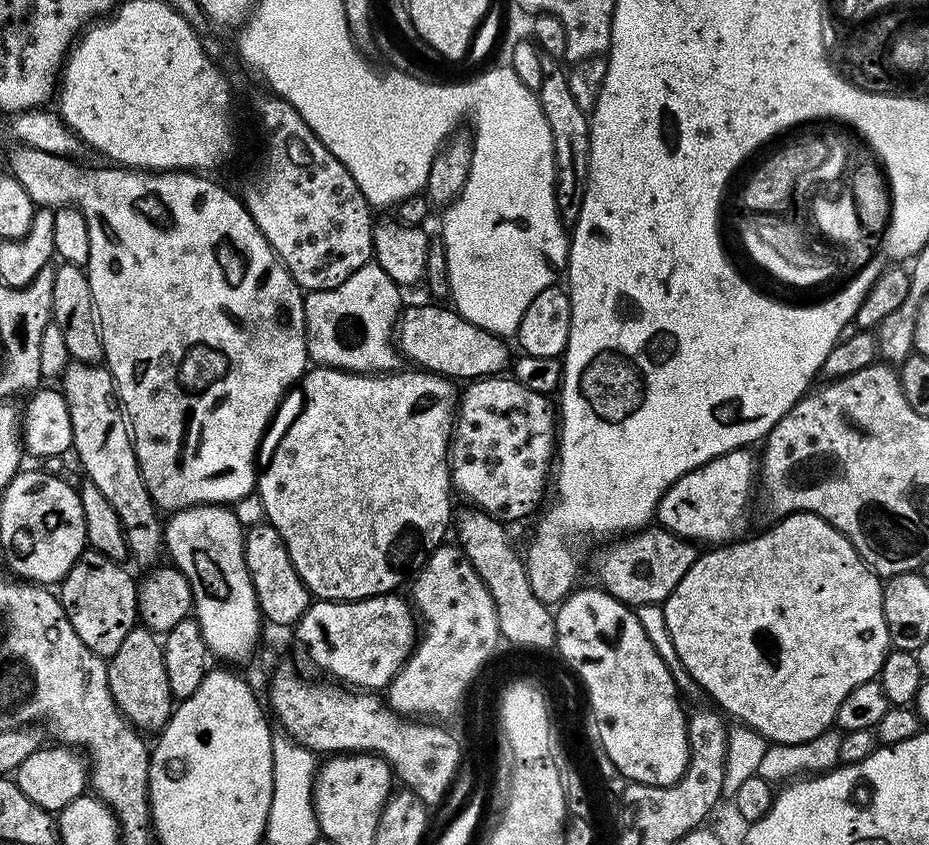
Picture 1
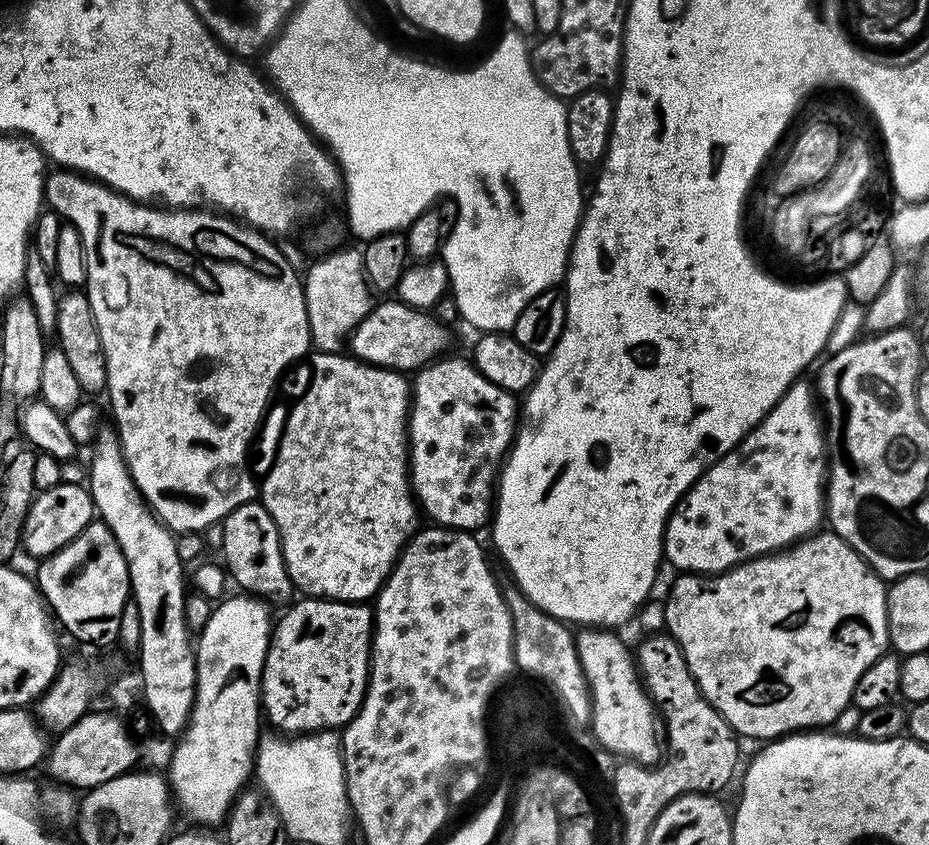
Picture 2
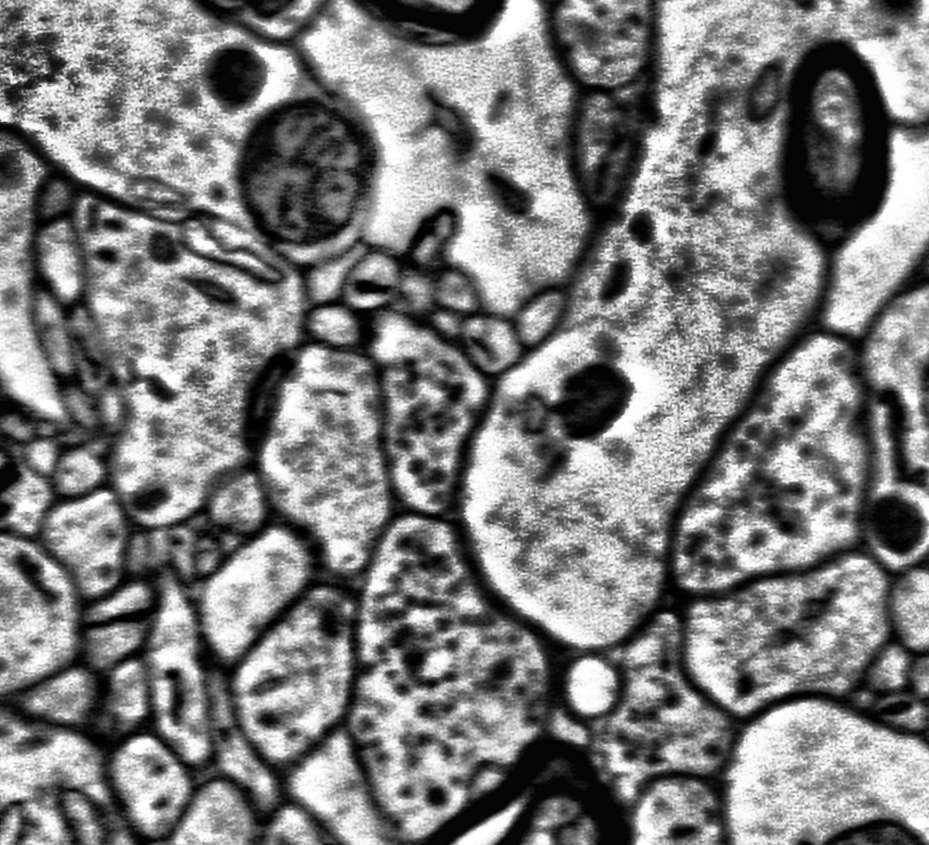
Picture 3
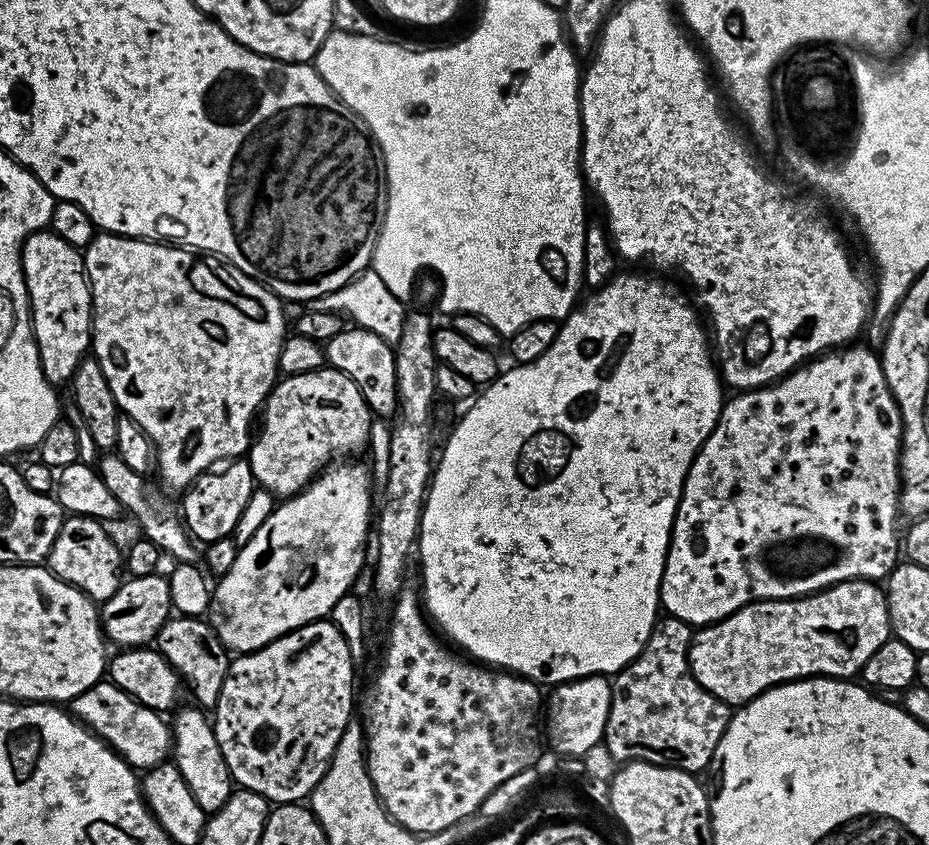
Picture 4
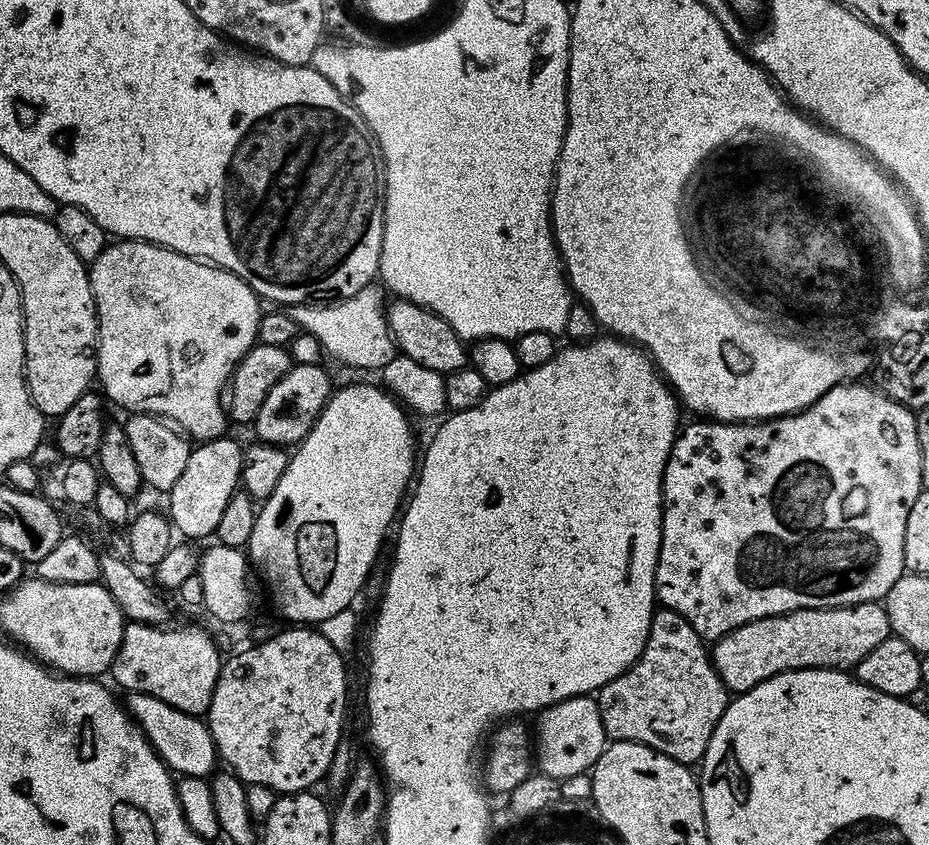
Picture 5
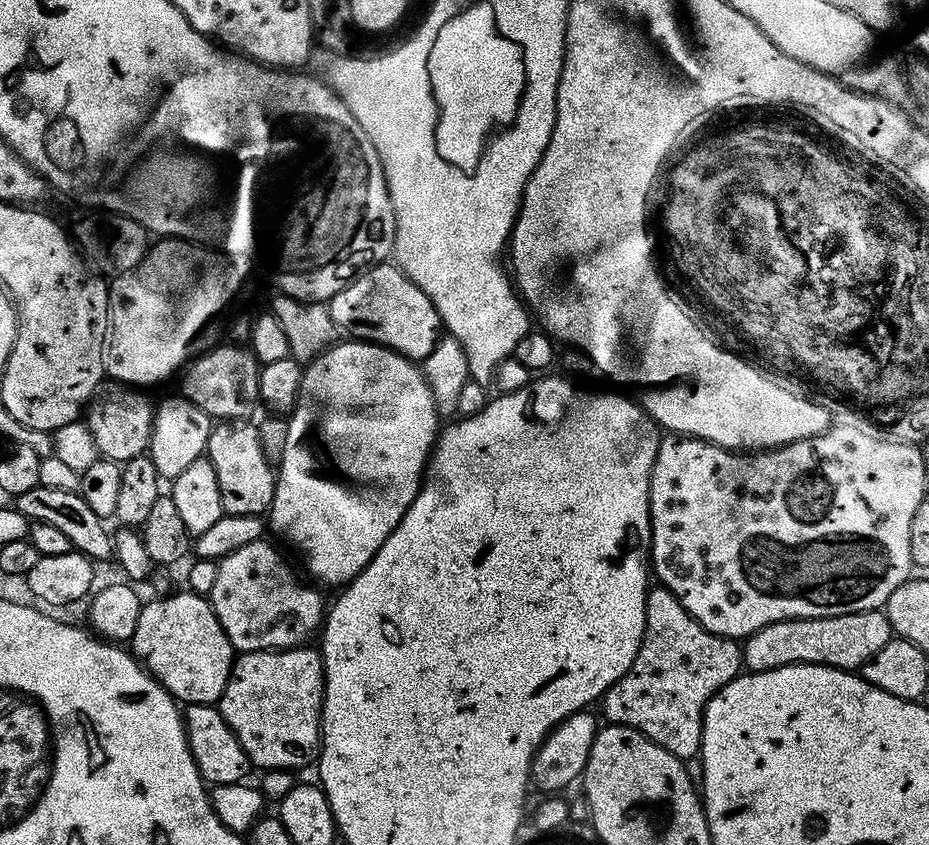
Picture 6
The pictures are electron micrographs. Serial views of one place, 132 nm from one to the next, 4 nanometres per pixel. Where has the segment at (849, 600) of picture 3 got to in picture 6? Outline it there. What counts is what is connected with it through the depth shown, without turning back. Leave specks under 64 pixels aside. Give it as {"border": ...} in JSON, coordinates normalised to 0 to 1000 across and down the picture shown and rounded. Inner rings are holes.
{"border":[[[943,720],[909,722],[903,727],[888,727],[885,729],[845,731],[820,741],[815,748],[811,748],[808,753],[800,759],[799,786],[802,792],[817,793],[820,791],[835,791],[839,786],[875,783],[921,793],[929,788],[941,773],[949,769],[949,764],[956,757],[961,756],[961,753],[960,737],[956,735],[955,723],[944,722]]]}

